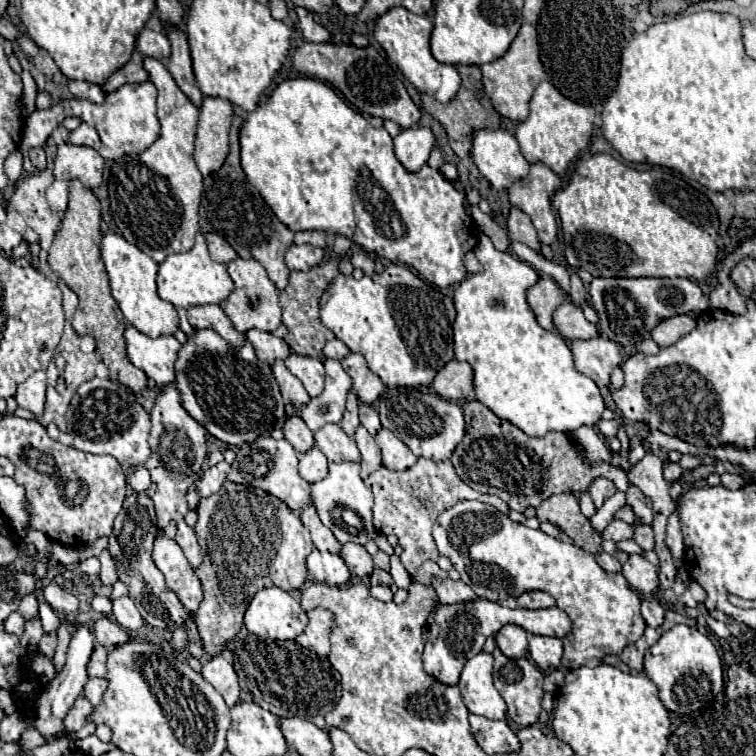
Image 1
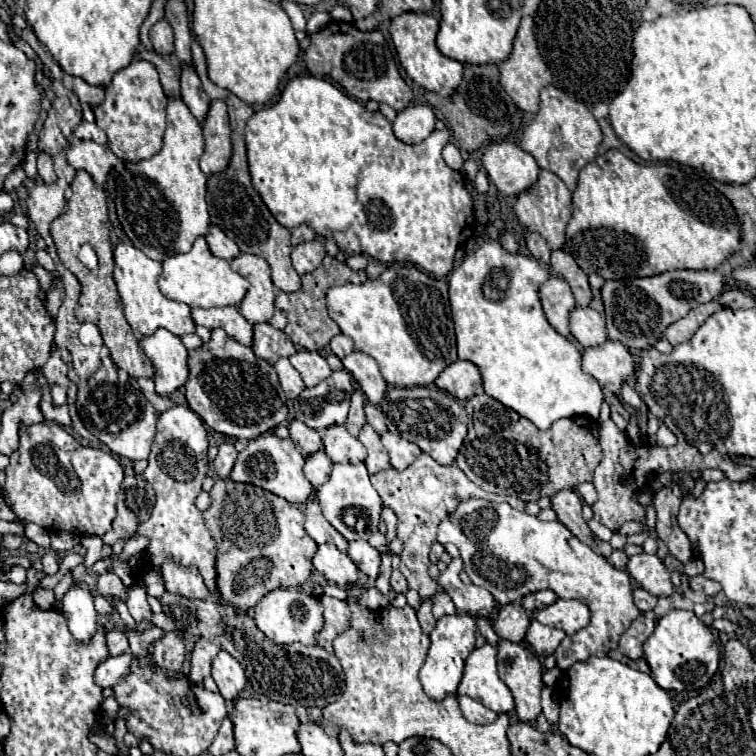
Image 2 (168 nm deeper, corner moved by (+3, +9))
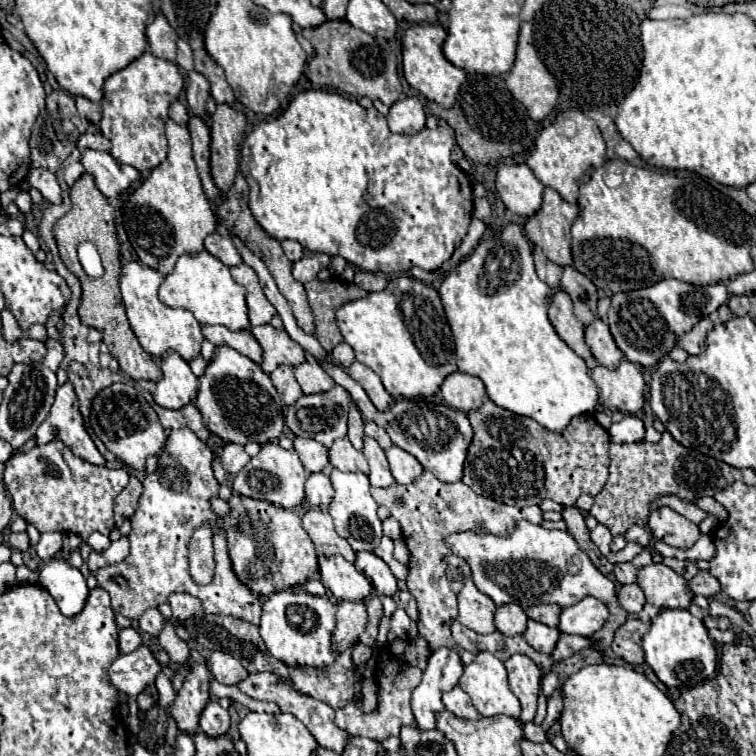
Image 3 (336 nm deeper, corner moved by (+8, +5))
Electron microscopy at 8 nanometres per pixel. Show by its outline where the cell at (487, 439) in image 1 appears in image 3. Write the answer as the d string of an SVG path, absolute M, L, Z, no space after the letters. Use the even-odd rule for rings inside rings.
M485 399L479 409L467 413L467 419L473 427L473 441L467 449L463 483L483 497L517 507L539 505L543 499L569 507L575 505L581 493L597 495L607 481L611 439L607 429L603 429L591 415L579 415L567 425L567 429L553 433L533 419L515 415Z

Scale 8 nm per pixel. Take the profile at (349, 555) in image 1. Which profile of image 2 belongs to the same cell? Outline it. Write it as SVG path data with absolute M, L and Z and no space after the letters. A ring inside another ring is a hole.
M352 541L348 549L348 557L370 579L376 579L380 575L380 563L382 563L380 553L374 547L370 547L368 541Z

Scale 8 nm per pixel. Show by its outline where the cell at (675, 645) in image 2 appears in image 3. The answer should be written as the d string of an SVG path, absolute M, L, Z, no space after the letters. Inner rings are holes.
M663 609L653 619L649 633L643 637L641 647L645 651L645 663L667 687L693 689L715 675L717 669L715 644L709 639L707 627L701 623L701 619L693 617L687 609Z

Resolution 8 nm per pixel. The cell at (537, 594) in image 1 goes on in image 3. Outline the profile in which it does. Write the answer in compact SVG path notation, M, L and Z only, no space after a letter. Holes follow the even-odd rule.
M533 605L533 607L527 607L527 617L533 619L533 621L539 621L539 623L545 623L549 627L555 627L557 621L559 621L559 611L561 607L559 605Z

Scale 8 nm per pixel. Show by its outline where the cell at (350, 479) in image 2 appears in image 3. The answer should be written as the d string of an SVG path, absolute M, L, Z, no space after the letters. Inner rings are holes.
M339 469L331 471L331 485L333 485L333 499L327 507L327 513L333 517L335 531L343 539L349 541L353 551L373 551L383 533L381 533L381 521L377 517L377 503L369 493L369 479L365 473L343 473Z

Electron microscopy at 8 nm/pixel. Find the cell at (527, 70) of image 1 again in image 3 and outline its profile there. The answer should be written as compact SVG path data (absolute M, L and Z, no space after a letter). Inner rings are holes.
M521 23L521 31L519 31L519 41L517 41L517 57L515 63L511 67L511 71L505 77L505 85L511 91L511 95L525 105L527 113L531 119L535 121L543 121L545 117L549 117L557 105L557 97L559 97L559 89L557 83L553 79L553 75L547 71L547 67L541 63L541 59L535 53L533 47L533 25L531 23Z

